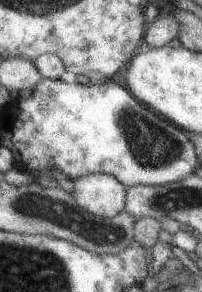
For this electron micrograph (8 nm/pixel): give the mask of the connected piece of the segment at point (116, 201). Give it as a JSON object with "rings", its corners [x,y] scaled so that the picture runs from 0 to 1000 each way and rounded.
{"rings":[[[441,596],[356,623],[356,671],[431,729],[495,747],[554,747],[614,719],[629,640],[559,603]]]}

